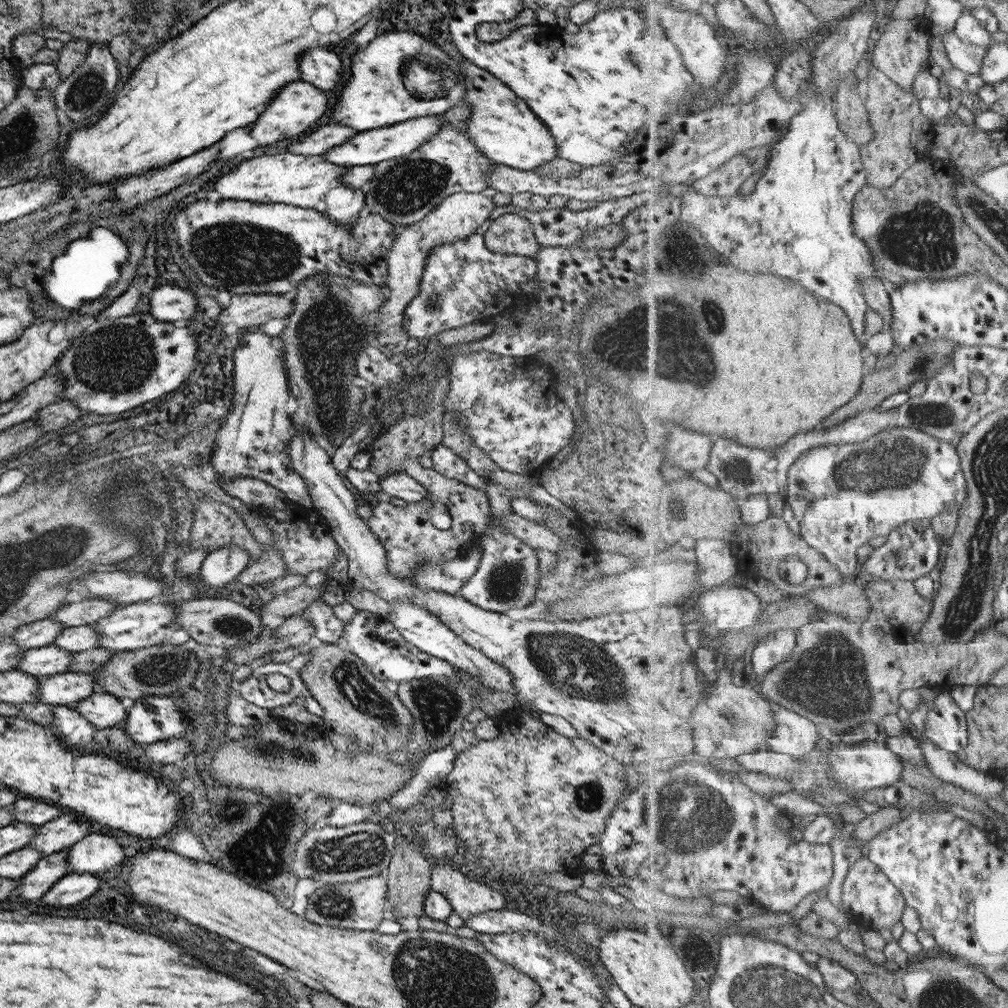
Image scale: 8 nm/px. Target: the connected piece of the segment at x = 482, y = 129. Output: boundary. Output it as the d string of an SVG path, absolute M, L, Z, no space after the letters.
M451 57L460 70L464 95L459 105L470 108L470 118L464 128L470 141L481 154L495 164L505 165L517 170L534 170L544 162L558 155L555 139L547 127L527 108L527 105L512 90L499 83L495 76L482 68L477 68L466 58Z

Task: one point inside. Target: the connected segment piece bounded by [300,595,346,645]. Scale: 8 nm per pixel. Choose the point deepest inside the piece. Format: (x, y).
(327, 627)

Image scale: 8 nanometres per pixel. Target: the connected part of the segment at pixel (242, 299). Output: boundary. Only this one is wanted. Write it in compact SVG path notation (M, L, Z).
M235 294L229 306L217 316L221 326L237 324L237 328L253 327L271 318L285 318L293 309L292 294Z

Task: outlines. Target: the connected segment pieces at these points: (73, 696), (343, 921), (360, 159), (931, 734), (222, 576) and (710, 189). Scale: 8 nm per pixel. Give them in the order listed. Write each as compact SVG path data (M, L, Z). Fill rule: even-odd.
M69 670L40 679L38 687L40 690L38 701L50 707L75 704L90 694L100 692L90 673Z
M383 873L373 874L369 878L357 879L354 882L341 882L335 885L325 885L315 890L309 900L303 916L309 922L358 931L373 931L379 921L385 916L387 886ZM319 898L319 908L317 908Z
M436 115L435 117L412 118L391 126L364 130L346 140L343 144L332 146L323 154L324 161L339 166L352 167L355 165L373 165L387 159L399 159L413 152L423 142L429 140L431 136L435 136L440 128L442 128L442 116Z
M943 691L937 695L935 706L928 712L925 720L926 727L923 736L933 740L939 748L959 754L969 745L968 718L966 712L955 702L953 695L949 691Z
M227 544L219 550L211 550L205 556L198 570L201 584L211 588L221 588L231 582L248 565L249 556L239 546Z
M741 152L703 177L703 180L698 180L696 187L706 195L730 195L734 198L739 190L743 190L745 180L755 173L755 166L750 166Z

